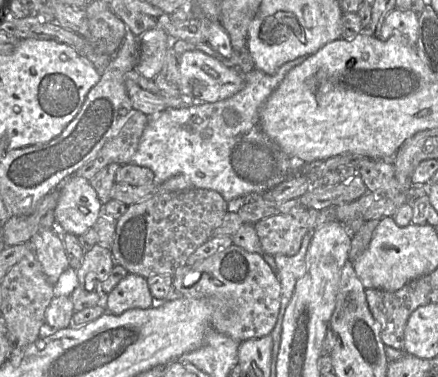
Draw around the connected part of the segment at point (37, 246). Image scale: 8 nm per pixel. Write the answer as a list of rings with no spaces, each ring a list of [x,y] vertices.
[[[47,228],[38,231],[31,237],[30,246],[47,280],[54,286],[60,275],[69,267],[59,229]]]

